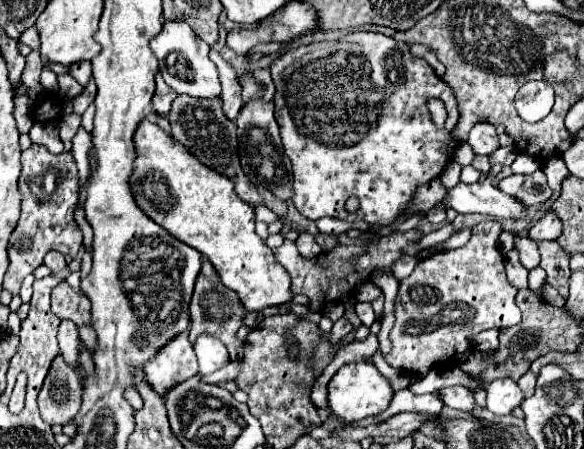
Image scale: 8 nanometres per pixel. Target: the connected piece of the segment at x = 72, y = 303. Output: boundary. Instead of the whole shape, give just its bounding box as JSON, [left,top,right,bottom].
[51,280,97,354]

